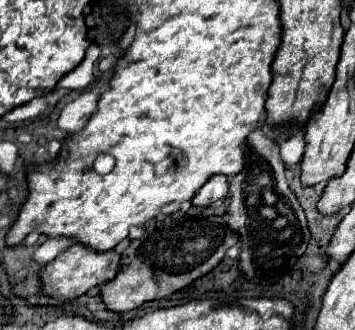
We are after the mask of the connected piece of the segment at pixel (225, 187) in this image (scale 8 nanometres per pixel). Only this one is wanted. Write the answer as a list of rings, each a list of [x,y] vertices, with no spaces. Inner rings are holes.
[[[215,175],[213,179],[209,179],[209,181],[197,191],[197,195],[193,197],[191,203],[193,203],[195,207],[207,207],[207,205],[215,203],[217,199],[225,197],[227,191],[229,191],[229,181],[227,181],[227,177]]]

